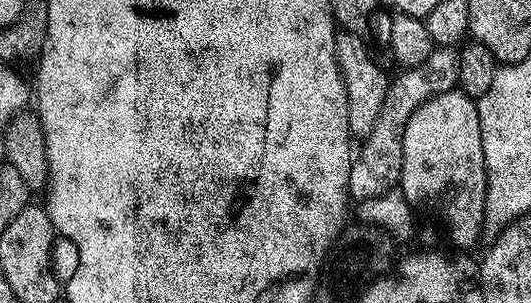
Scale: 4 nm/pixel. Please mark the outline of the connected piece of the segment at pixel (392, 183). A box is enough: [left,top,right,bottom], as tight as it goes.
[349,45,458,200]

